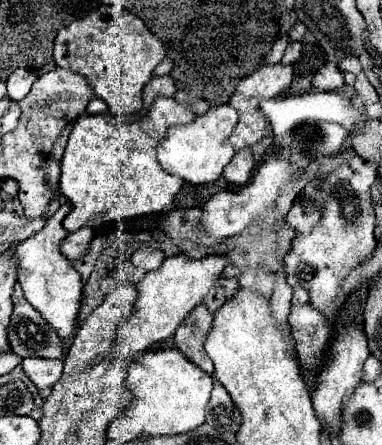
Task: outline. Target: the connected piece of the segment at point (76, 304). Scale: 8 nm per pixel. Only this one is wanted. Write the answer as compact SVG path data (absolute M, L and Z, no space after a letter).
M70 204L60 206L58 226L44 226L40 232L20 242L16 248L18 282L24 290L24 296L42 314L42 318L56 330L64 348L68 348L70 338L76 334L78 328L78 312L82 304L82 286L84 286L80 274L74 270L70 260L64 258L64 254L60 252L60 240L68 236L68 232L62 228L62 220L70 212L70 208L72 208Z

